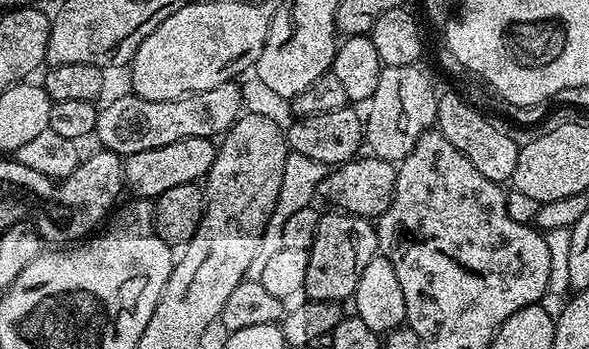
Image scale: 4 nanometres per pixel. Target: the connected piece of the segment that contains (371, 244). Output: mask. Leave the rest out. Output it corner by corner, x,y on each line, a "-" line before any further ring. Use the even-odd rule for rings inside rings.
321,213
318,232
314,236
314,244
308,249
306,264
306,284
302,291
305,299
313,302
347,303
355,295
358,288
358,276
362,268
377,253
376,227
367,218
359,218
357,214

